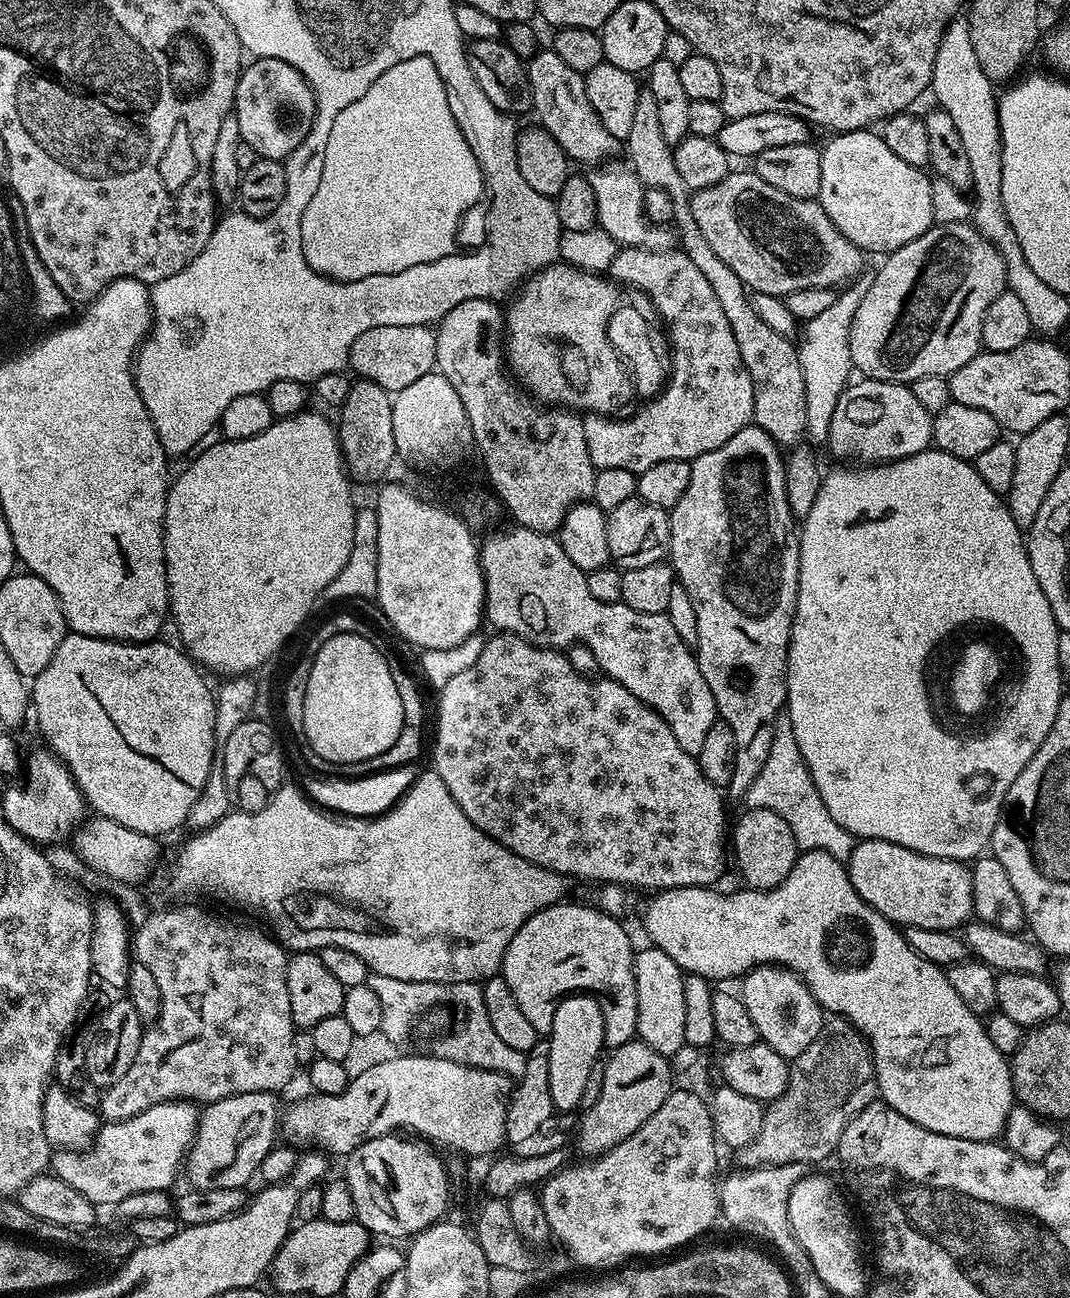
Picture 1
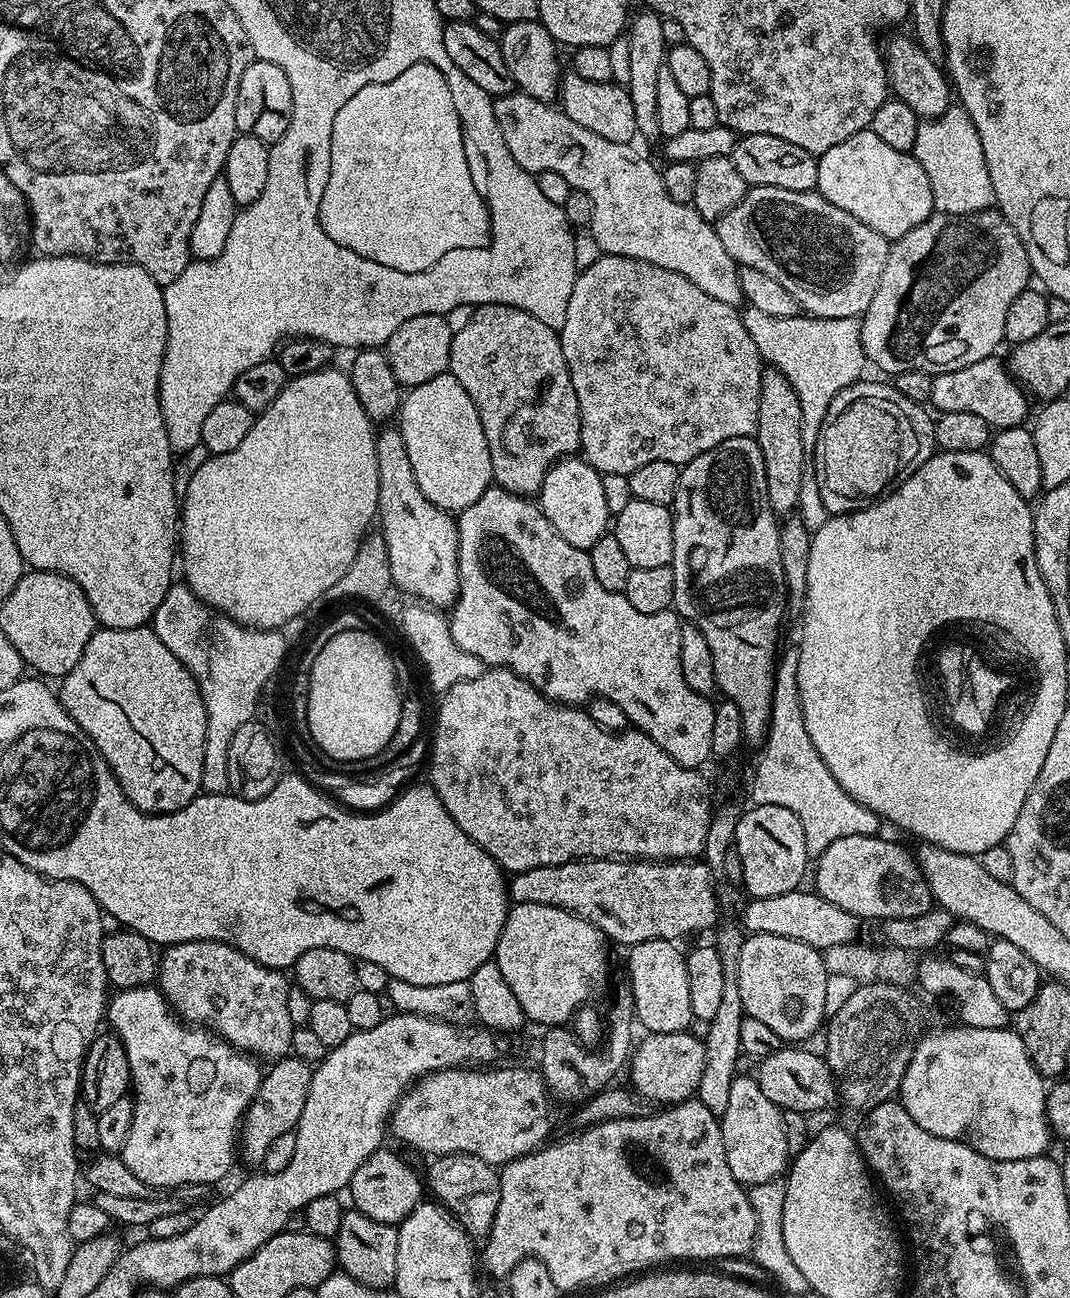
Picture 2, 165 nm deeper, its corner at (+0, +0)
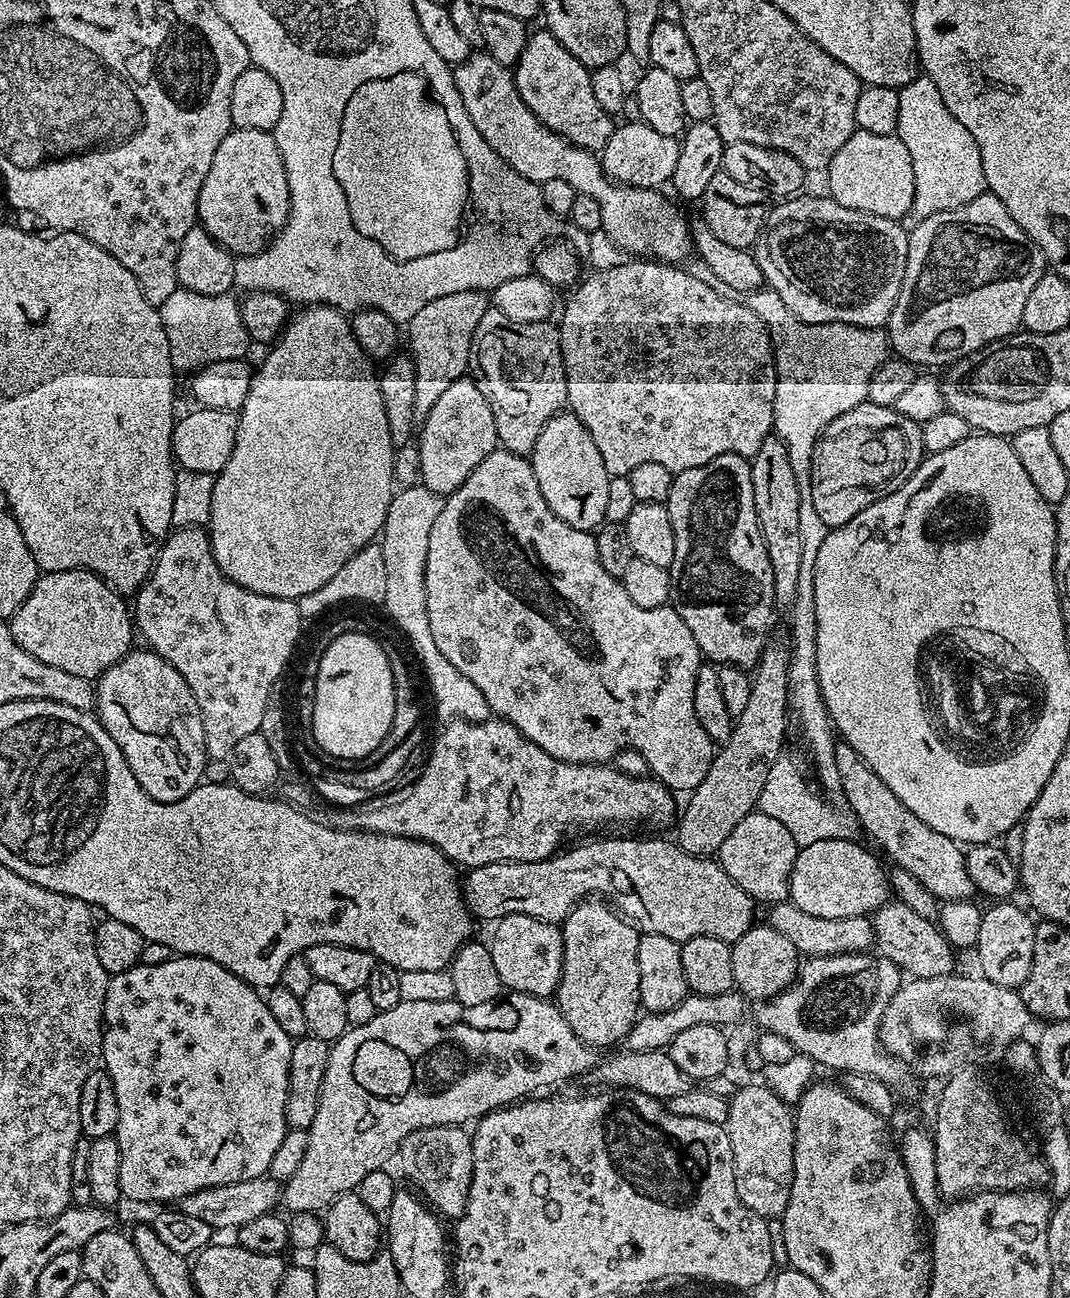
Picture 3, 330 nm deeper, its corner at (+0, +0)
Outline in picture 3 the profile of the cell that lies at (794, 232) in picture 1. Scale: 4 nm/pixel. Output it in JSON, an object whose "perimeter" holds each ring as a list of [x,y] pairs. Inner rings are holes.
{"perimeter":[[[796,194],[791,198],[784,198],[779,201],[776,209],[767,213],[764,222],[764,231],[760,233],[759,240],[754,245],[754,255],[758,266],[762,266],[764,283],[786,302],[786,306],[797,318],[807,324],[833,324],[842,322],[850,326],[859,328],[884,328],[888,323],[890,314],[898,302],[898,294],[902,290],[902,278],[906,274],[906,254],[908,253],[908,234],[909,229],[903,228],[903,223],[882,218],[878,214],[870,214],[862,210],[850,210],[850,206],[842,206],[831,196],[821,194],[821,196],[804,196],[805,194]]]}

